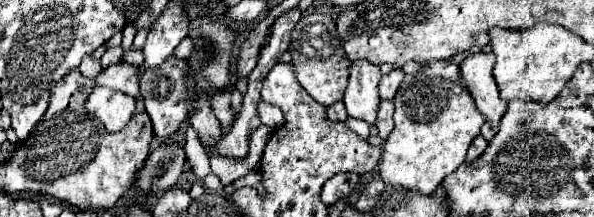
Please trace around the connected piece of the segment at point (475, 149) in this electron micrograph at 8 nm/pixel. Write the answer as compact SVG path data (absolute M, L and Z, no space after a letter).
M476 135L474 143L472 143L472 145L470 145L470 149L468 149L466 161L468 161L468 163L472 163L474 159L478 159L478 157L482 155L482 151L486 149L486 145L488 145L488 141L486 141L486 139L482 139L482 135Z

